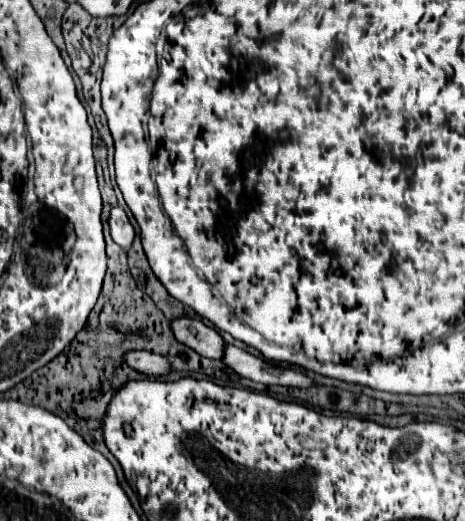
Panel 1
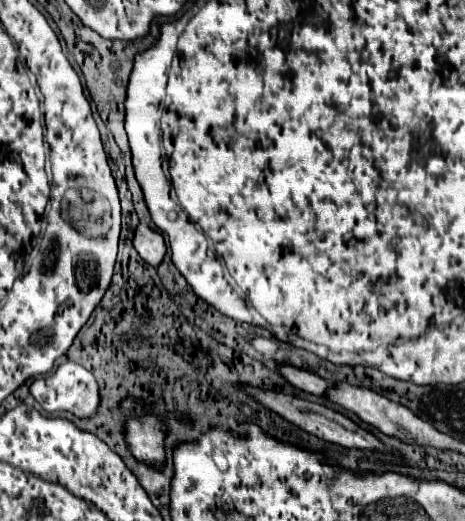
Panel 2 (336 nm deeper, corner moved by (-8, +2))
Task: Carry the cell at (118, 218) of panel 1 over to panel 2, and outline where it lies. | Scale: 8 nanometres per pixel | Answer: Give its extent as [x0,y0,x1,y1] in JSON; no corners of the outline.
[132,225,166,267]

